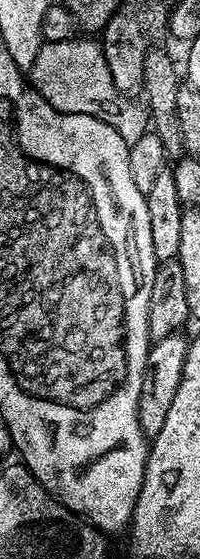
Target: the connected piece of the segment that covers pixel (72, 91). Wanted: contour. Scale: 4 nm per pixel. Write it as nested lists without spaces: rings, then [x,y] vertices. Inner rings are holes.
[[[94,39],[78,40],[46,41],[41,46],[34,65],[28,70],[32,88],[61,113],[99,117],[101,121],[111,125],[127,145],[136,143],[140,135],[148,132],[148,121],[143,110],[138,110],[130,102],[133,100],[112,83],[112,75],[108,71],[108,63],[102,54],[101,44]]]

